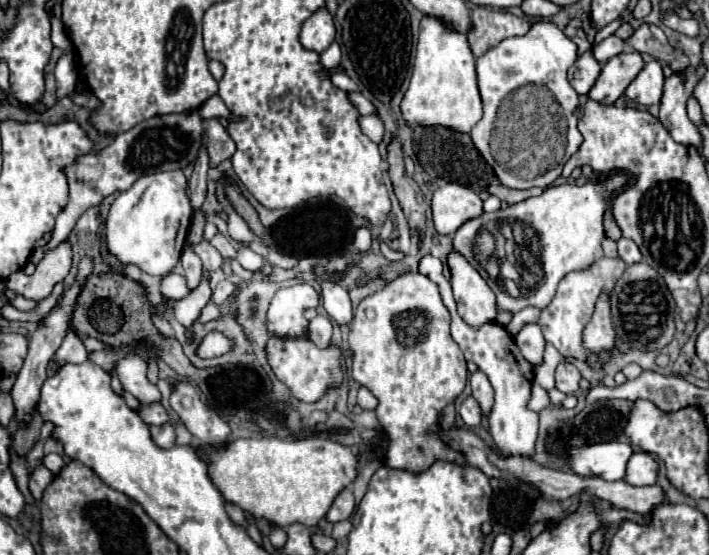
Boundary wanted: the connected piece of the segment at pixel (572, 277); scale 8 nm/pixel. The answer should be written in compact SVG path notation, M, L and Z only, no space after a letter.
M601 257L597 259L595 263L591 263L587 269L581 269L581 271L571 271L567 273L559 287L557 287L557 295L553 297L553 301L541 311L541 317L539 317L539 325L543 329L543 335L547 341L551 341L551 345L567 359L577 359L577 361L583 361L587 363L591 369L595 371L603 371L605 363L623 355L625 351L619 347L619 339L615 339L615 347L613 349L607 349L607 351L599 351L599 353L593 353L589 349L583 347L583 331L585 327L589 325L591 321L591 315L595 311L595 303L599 299L601 293L611 293L617 279L623 275L623 271L627 269L625 261L621 257Z

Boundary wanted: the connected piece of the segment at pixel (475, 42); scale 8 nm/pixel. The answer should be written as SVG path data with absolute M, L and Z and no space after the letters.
M475 7L471 13L471 27L467 33L471 51L475 57L483 55L491 45L503 41L503 37L527 33L529 23L509 11L493 11L485 7Z

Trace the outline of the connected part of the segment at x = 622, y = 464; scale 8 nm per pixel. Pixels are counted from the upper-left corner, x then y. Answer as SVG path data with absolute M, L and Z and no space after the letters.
M569 437L569 467L585 477L601 477L605 481L619 481L627 473L633 447L629 443L599 443L585 445L583 437Z

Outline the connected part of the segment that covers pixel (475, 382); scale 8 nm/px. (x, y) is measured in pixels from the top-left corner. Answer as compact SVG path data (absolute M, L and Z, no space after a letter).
M475 371L469 379L471 389L473 389L473 397L479 401L483 415L487 415L491 411L491 401L493 401L493 389L491 383L487 379L487 375L483 371Z

